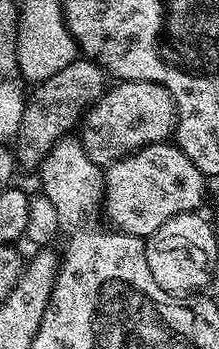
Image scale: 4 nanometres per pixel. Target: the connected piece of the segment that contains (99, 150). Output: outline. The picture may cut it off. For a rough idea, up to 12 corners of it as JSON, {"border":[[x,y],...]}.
{"border":[[121,81],[89,107],[78,139],[107,167],[175,132],[166,87]]}

